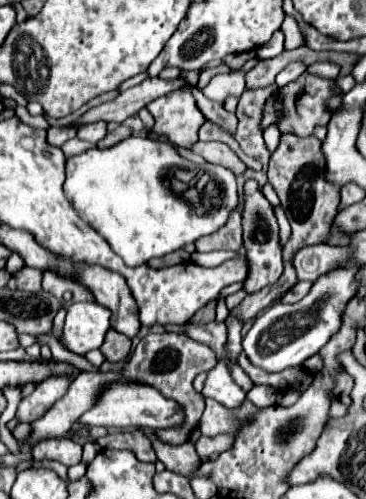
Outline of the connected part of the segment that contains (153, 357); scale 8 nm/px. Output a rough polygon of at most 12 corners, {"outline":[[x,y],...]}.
{"outline":[[148,334],[122,376],[176,400],[180,426],[154,430],[184,444],[204,412],[192,382],[216,366],[192,338]]}

